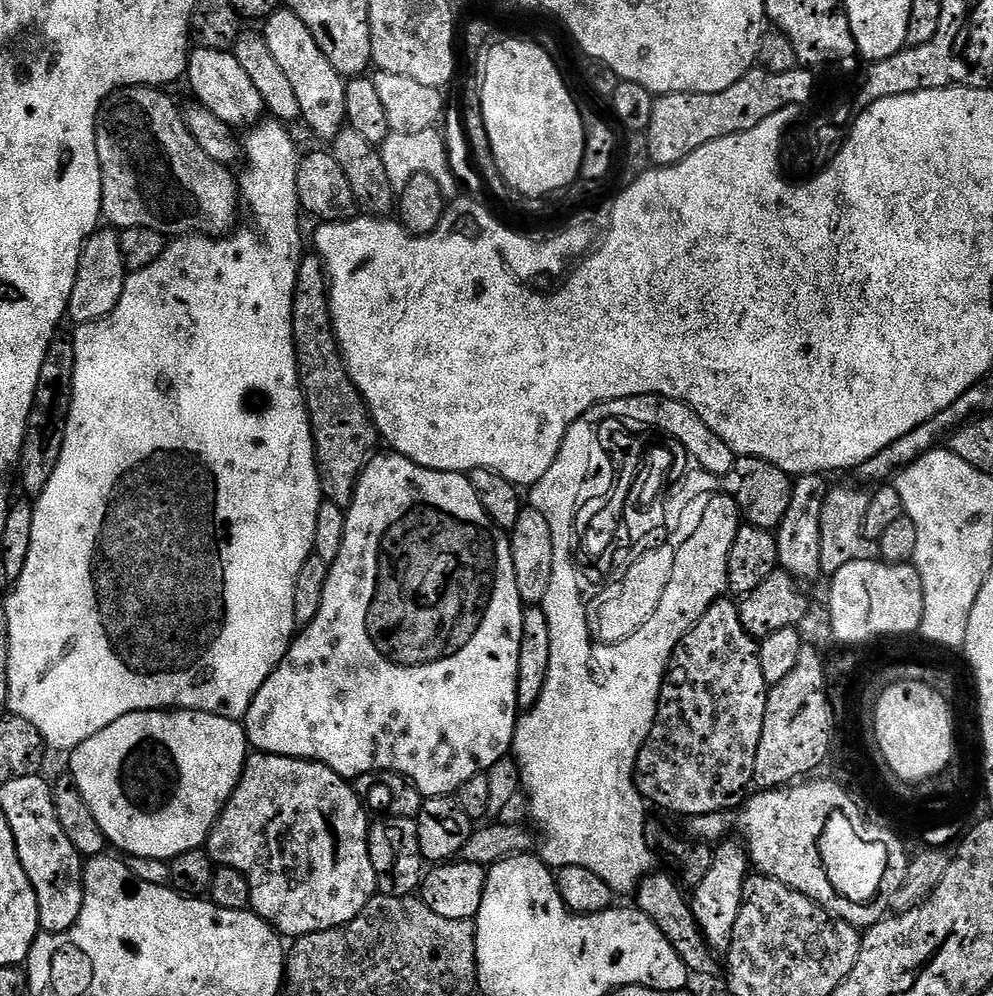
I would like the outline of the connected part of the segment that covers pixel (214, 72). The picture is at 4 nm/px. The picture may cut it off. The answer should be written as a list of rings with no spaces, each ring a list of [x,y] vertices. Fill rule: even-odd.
[[[213,48],[191,49],[188,58],[188,71],[186,81],[192,87],[192,92],[199,103],[205,104],[211,112],[218,114],[224,124],[239,126],[239,124],[251,125],[259,121],[260,115],[265,115],[266,105],[261,85],[252,81],[250,73],[244,69],[244,64],[238,57],[232,56],[231,51],[223,52]],[[251,120],[256,120],[252,121]]]

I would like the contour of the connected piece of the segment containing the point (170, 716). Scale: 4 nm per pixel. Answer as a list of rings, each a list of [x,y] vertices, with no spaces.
[[[153,710],[151,712],[135,712],[126,714],[118,718],[118,722],[110,722],[106,730],[94,734],[86,742],[82,742],[77,748],[73,748],[70,753],[72,768],[70,774],[78,782],[78,790],[82,790],[82,798],[86,798],[86,806],[90,806],[90,814],[98,818],[98,826],[102,830],[105,841],[117,848],[117,853],[125,857],[137,856],[140,860],[164,860],[171,862],[178,854],[186,854],[186,850],[204,848],[208,842],[208,836],[212,832],[212,827],[216,825],[217,818],[228,805],[228,799],[232,796],[232,791],[238,786],[240,776],[244,772],[244,763],[250,755],[250,745],[248,735],[244,733],[244,726],[241,721],[231,720],[221,716],[219,712],[193,712],[191,710]]]

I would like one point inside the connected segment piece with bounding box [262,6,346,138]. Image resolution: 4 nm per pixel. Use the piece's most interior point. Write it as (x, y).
(314, 84)

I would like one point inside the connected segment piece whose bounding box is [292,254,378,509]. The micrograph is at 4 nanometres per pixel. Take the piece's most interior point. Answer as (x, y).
(344, 436)

